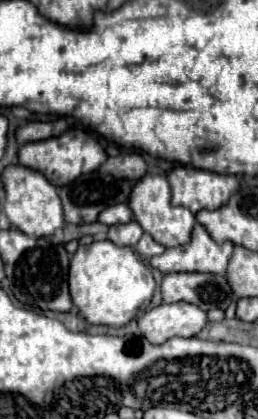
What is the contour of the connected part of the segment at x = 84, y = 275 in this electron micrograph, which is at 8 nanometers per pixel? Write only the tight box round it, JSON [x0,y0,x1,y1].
[68,239,156,327]

